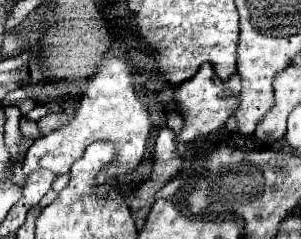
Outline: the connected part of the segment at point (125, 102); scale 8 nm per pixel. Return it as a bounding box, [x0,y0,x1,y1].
[22,59,152,179]

